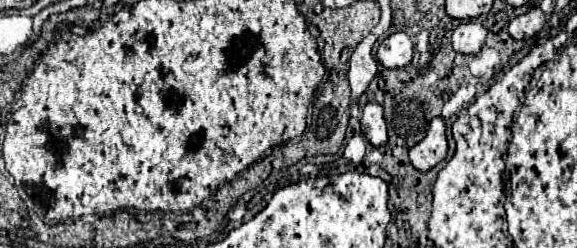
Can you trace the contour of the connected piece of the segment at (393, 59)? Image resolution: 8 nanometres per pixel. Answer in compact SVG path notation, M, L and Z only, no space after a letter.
M402 31L388 35L380 47L378 47L378 61L388 67L388 69L396 69L396 67L406 67L412 61L412 53L414 53L414 45L410 41L410 37Z

